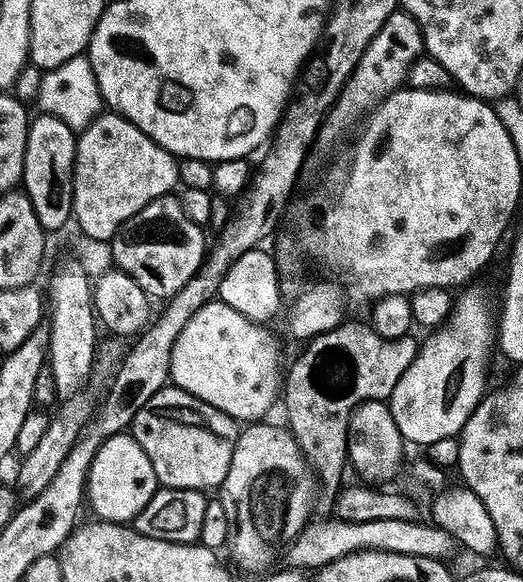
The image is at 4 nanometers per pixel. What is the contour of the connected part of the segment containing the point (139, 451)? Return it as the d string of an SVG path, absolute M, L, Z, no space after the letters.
M131 434L112 436L108 450L95 455L88 475L88 504L105 523L119 525L136 521L160 490L159 473L139 439Z

